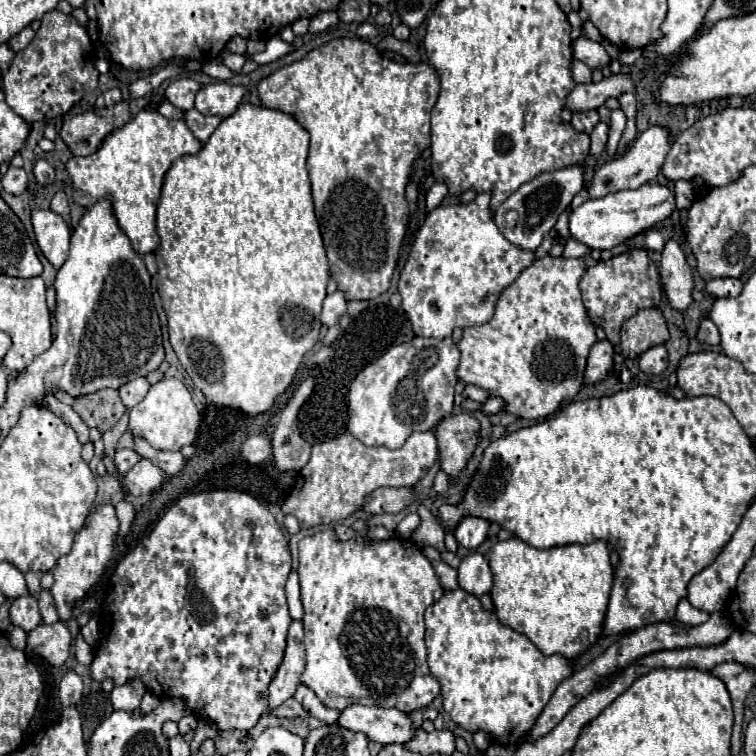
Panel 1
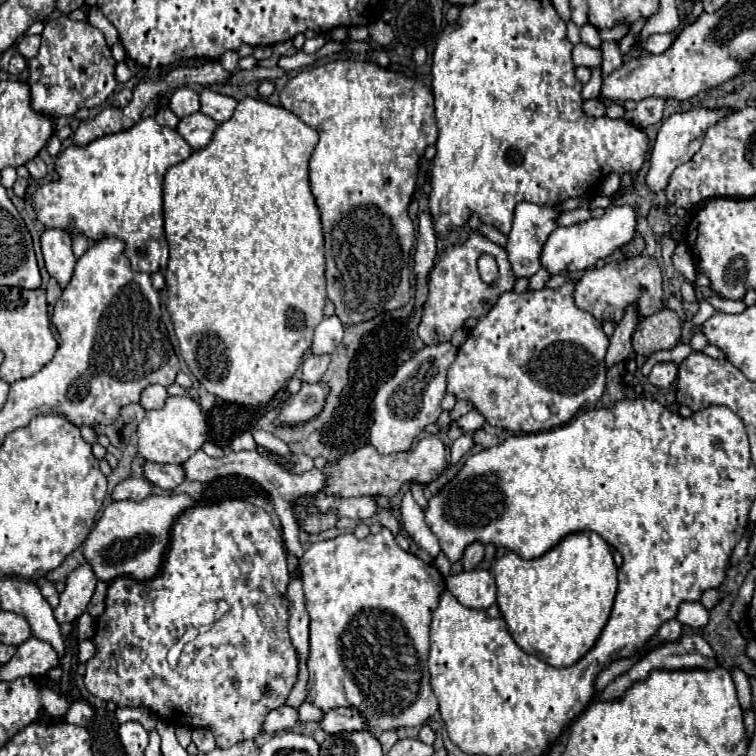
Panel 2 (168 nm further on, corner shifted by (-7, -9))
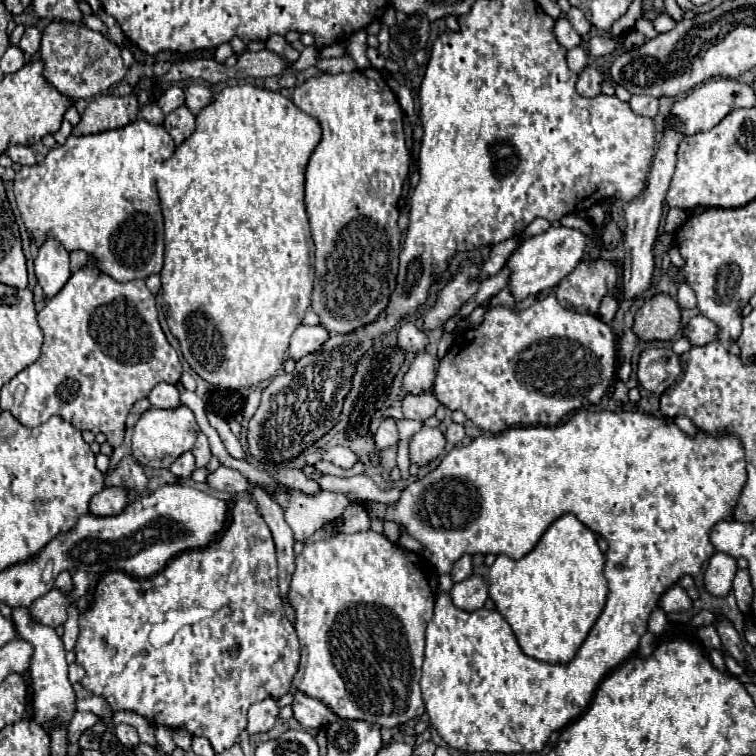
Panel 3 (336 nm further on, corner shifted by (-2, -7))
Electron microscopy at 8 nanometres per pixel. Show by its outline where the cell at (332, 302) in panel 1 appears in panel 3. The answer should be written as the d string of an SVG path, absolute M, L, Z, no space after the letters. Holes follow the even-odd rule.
M318 324L318 326L298 326L290 338L290 348L288 348L288 358L300 360L302 356L320 350L320 346L328 340L328 332Z

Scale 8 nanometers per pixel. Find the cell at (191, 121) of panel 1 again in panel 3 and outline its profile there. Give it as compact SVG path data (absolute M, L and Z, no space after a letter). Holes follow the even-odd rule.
M180 106L178 110L170 112L164 120L164 128L176 144L182 144L194 132L194 126L194 114L186 106Z

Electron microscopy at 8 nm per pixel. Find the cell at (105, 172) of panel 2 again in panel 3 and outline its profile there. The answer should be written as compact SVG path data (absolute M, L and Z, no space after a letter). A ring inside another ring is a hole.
M146 120L90 136L70 134L66 144L50 148L40 164L24 166L14 176L14 196L32 242L42 246L48 238L56 238L68 252L84 250L116 282L158 274L164 260L164 224L152 164L170 158L174 148L174 140L164 126L154 126Z

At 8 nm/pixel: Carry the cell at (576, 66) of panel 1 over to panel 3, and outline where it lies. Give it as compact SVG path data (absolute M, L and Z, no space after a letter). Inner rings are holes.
M576 46L576 48L568 50L566 62L568 62L568 68L570 68L572 72L582 72L582 70L586 68L586 64L588 64L588 60L586 60L586 50L584 50L582 46Z

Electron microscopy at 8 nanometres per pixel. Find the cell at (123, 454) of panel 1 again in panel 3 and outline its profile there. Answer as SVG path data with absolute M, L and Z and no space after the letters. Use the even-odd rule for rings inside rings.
M186 452L186 454L182 454L182 456L170 466L170 470L176 474L176 478L188 478L188 476L194 472L194 468L196 468L194 462L196 462L196 460L194 460L194 454L192 454L192 452Z

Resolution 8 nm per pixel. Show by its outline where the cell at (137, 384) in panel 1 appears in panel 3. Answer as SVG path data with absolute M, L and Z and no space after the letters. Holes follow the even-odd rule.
M160 382L148 396L152 408L178 408L180 406L180 388L176 384Z

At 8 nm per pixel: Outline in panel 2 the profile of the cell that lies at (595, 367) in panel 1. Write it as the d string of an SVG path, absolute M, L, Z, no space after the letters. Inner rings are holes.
M631 306L625 312L623 320L615 326L615 332L611 336L611 344L609 344L609 350L607 350L607 356L605 356L607 368L623 362L631 354L631 334L633 334L637 322L639 322L639 316L637 316L635 308Z

